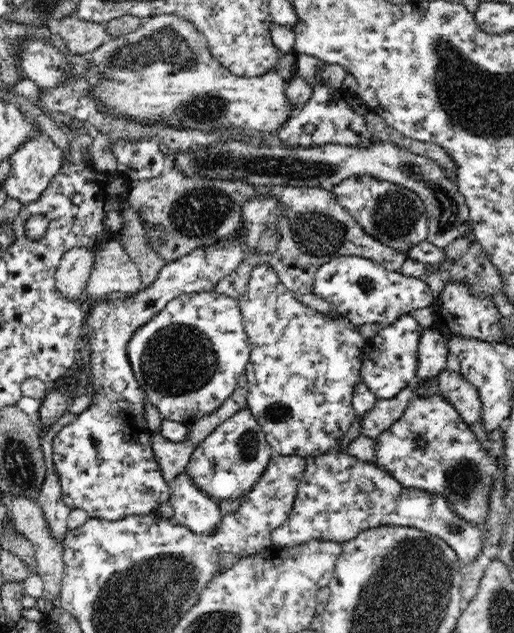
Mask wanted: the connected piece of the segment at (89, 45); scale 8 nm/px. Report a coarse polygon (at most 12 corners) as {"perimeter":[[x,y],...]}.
{"perimeter":[[63,19],[57,35],[72,54],[86,56],[107,36],[104,24]]}

